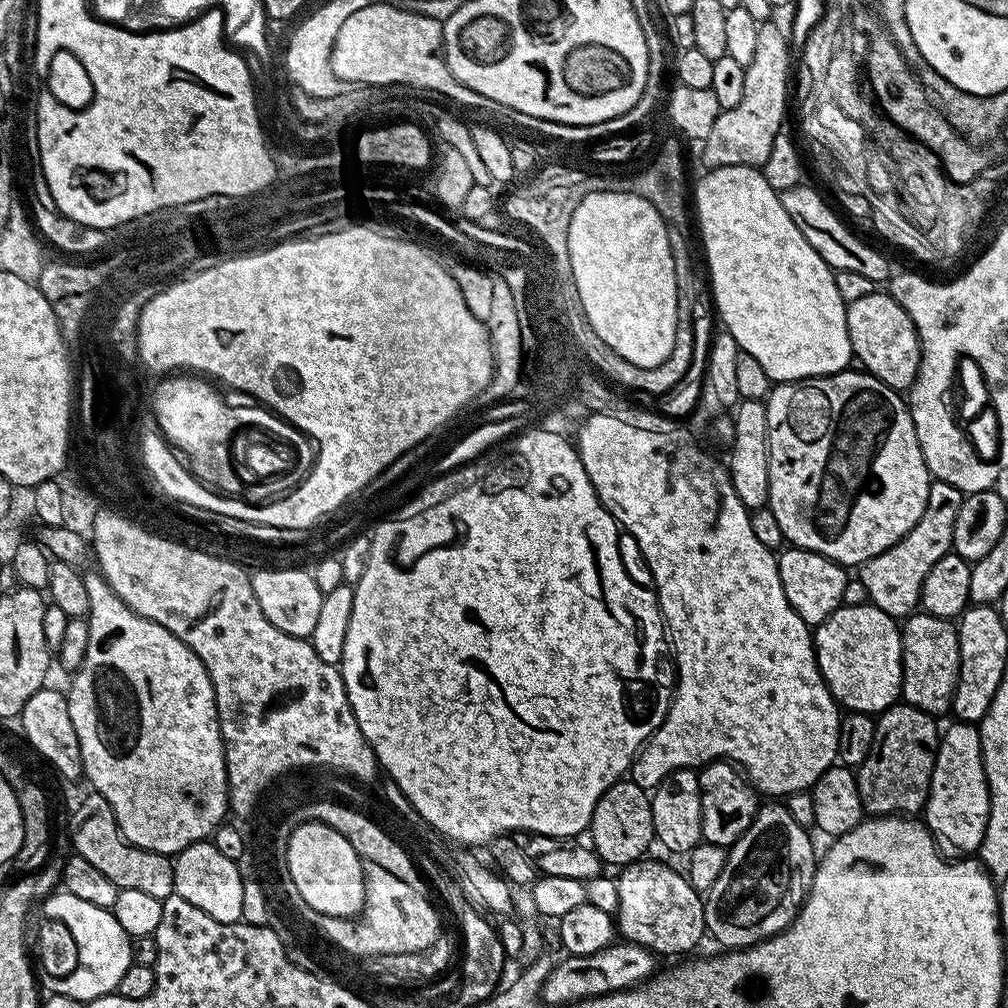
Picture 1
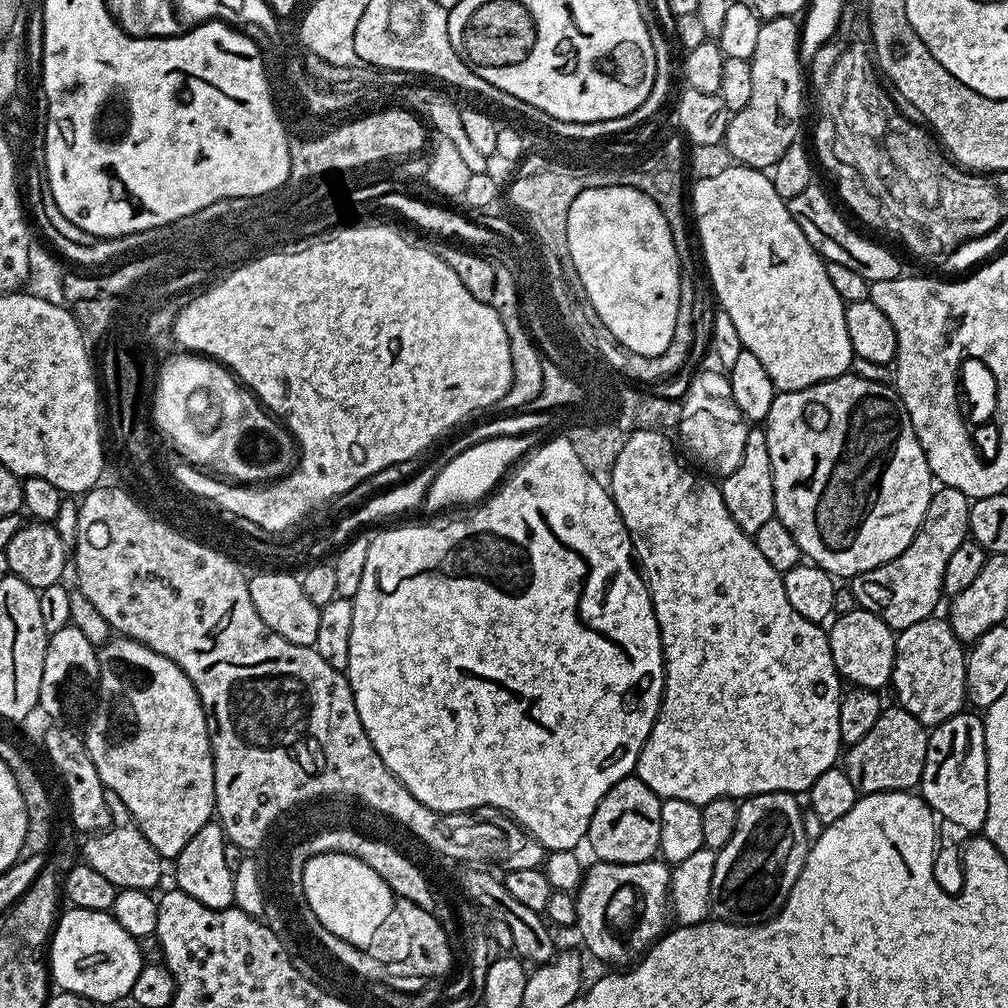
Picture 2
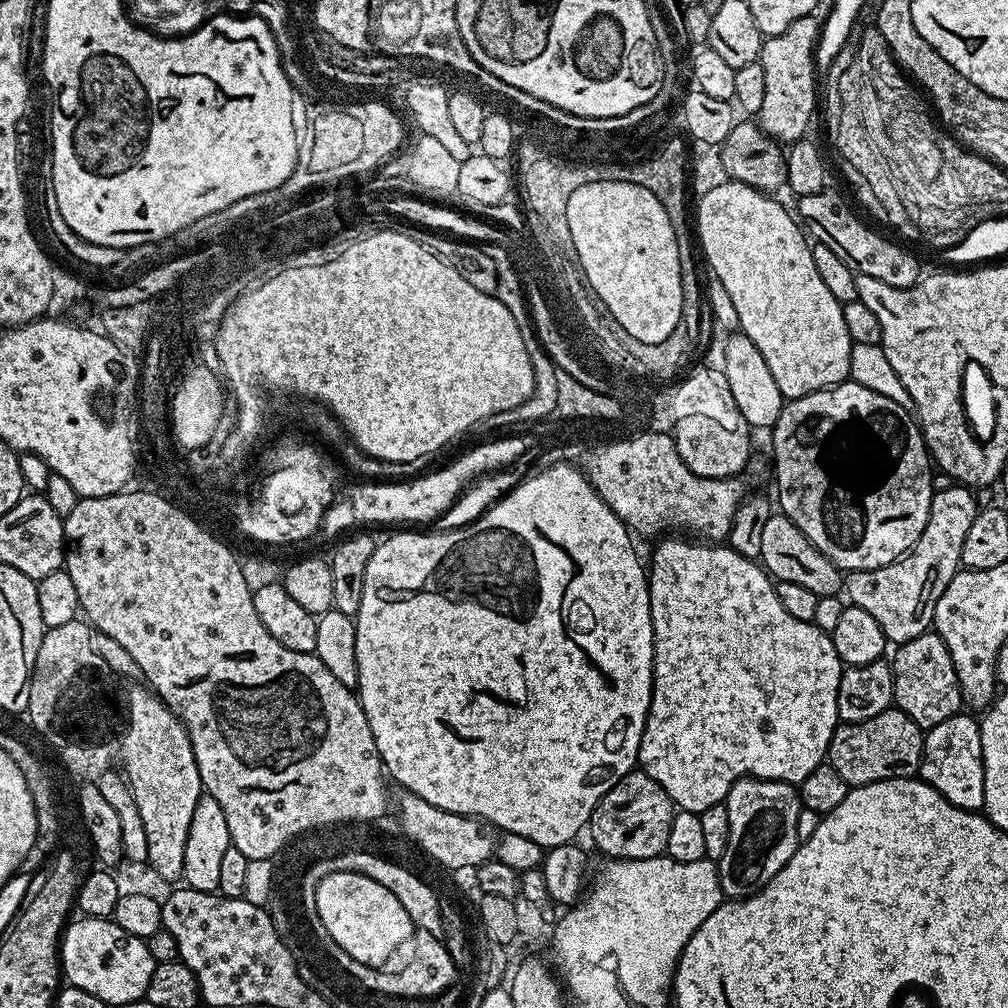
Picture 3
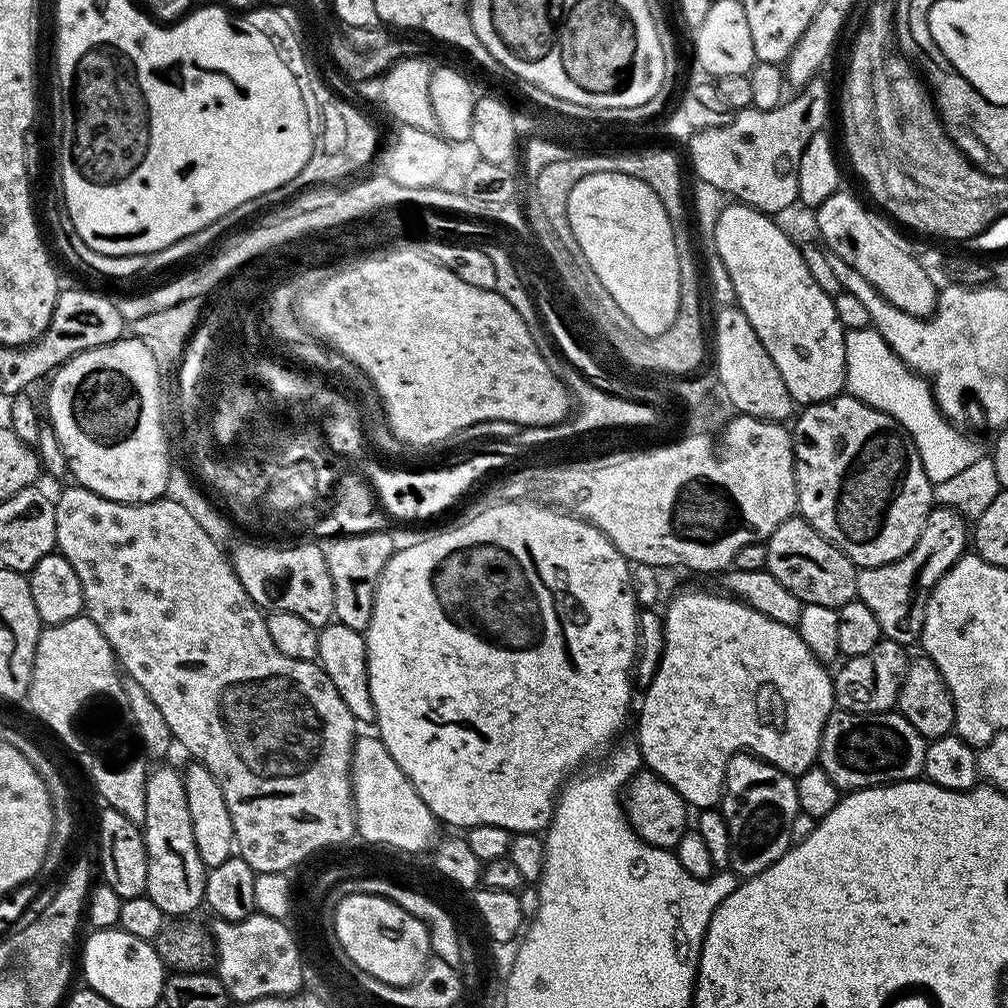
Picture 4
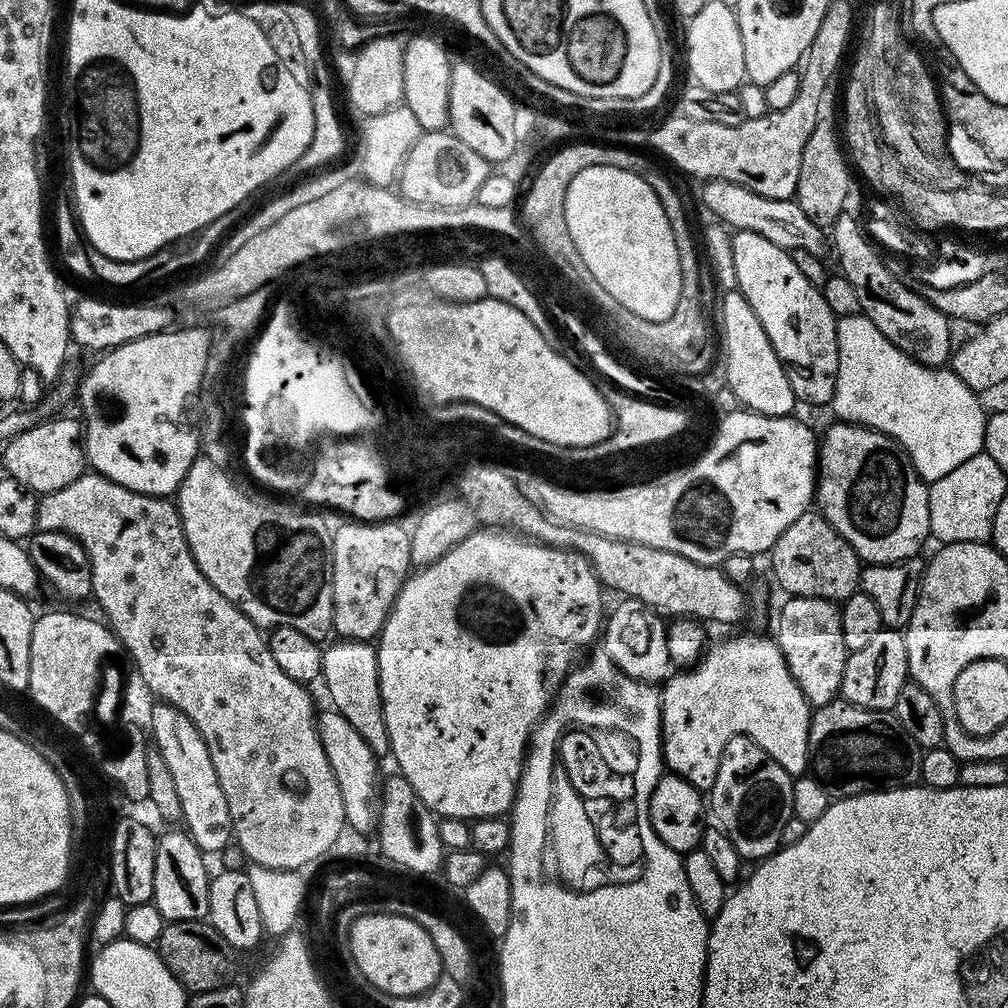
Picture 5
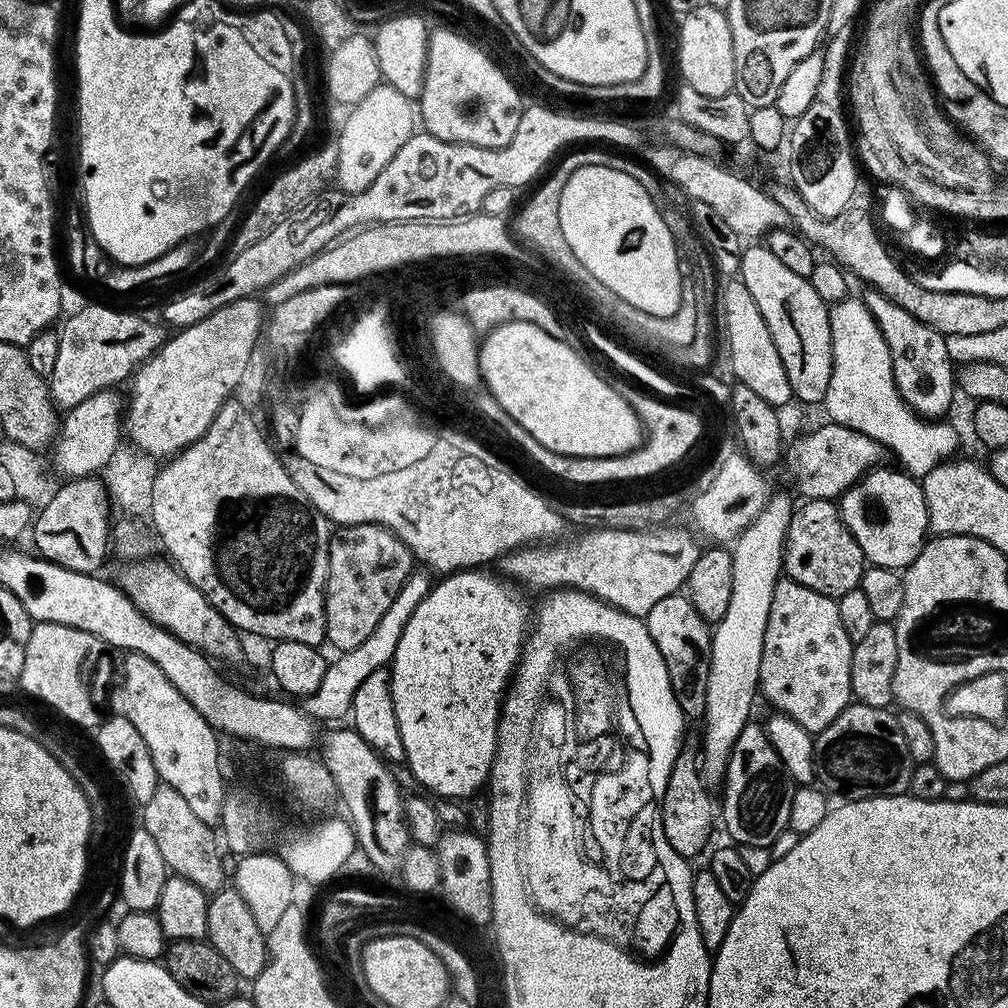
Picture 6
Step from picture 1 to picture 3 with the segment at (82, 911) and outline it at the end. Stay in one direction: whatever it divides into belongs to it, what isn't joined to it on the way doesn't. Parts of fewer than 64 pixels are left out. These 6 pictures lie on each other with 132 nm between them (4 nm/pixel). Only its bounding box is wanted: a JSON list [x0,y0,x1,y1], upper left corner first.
[60,919,157,1006]

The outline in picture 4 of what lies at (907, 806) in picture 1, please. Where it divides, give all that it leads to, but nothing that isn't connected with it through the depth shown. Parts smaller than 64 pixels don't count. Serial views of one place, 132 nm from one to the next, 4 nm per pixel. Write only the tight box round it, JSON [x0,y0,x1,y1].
[818,710,928,790]

